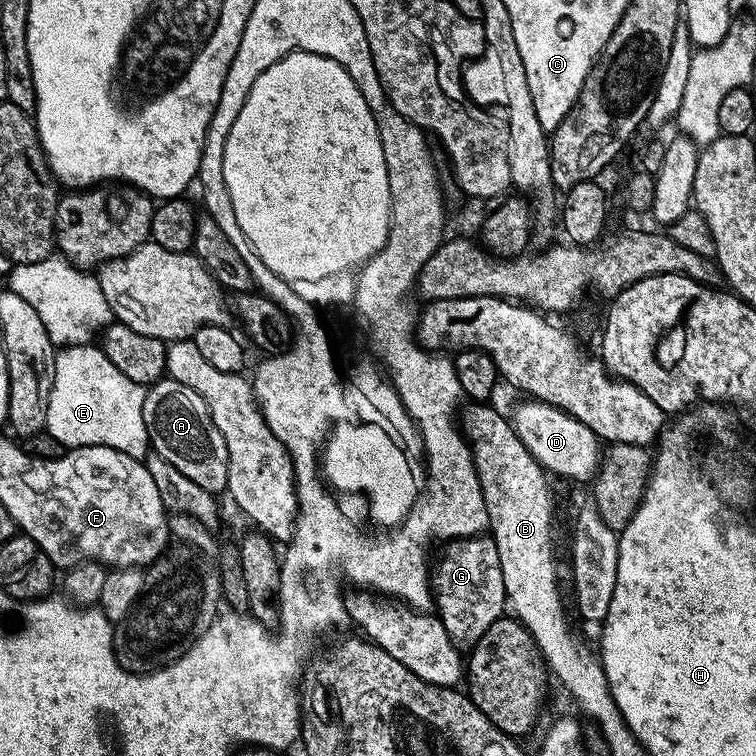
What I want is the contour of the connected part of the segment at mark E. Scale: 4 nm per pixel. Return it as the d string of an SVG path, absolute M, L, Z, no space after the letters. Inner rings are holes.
M94 344L61 347L55 358L54 386L47 404L45 431L66 448L104 445L141 461L150 445L145 428L145 385L122 374Z

